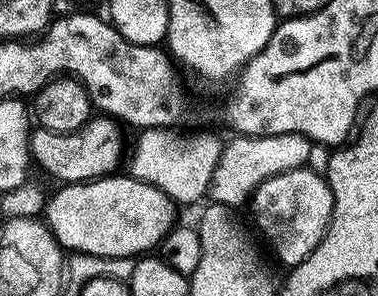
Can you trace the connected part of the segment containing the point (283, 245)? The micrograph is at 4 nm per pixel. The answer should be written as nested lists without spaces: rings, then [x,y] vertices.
[[[303,166],[259,185],[251,198],[252,207],[254,225],[277,254],[278,261],[285,269],[292,269],[303,265],[327,237],[335,213],[335,197],[324,174]]]

